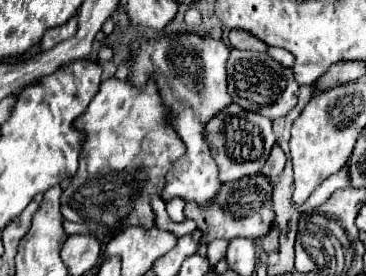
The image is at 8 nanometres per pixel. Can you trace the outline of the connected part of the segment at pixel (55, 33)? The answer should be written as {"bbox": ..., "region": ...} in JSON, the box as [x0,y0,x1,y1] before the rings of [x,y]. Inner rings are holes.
{"bbox":[41,17,77,51],"region":[[[77,17],[69,19],[69,21],[67,21],[65,25],[61,25],[61,27],[49,29],[49,31],[43,35],[43,39],[41,39],[41,51],[49,51],[49,49],[55,47],[57,43],[73,37],[75,31],[77,31]]]}

